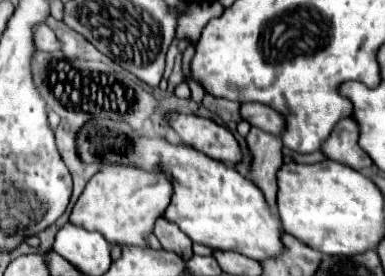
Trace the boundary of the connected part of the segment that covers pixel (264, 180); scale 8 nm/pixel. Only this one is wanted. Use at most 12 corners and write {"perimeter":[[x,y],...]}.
{"perimeter":[[257,127],[247,135],[251,181],[277,211],[281,139]]}

